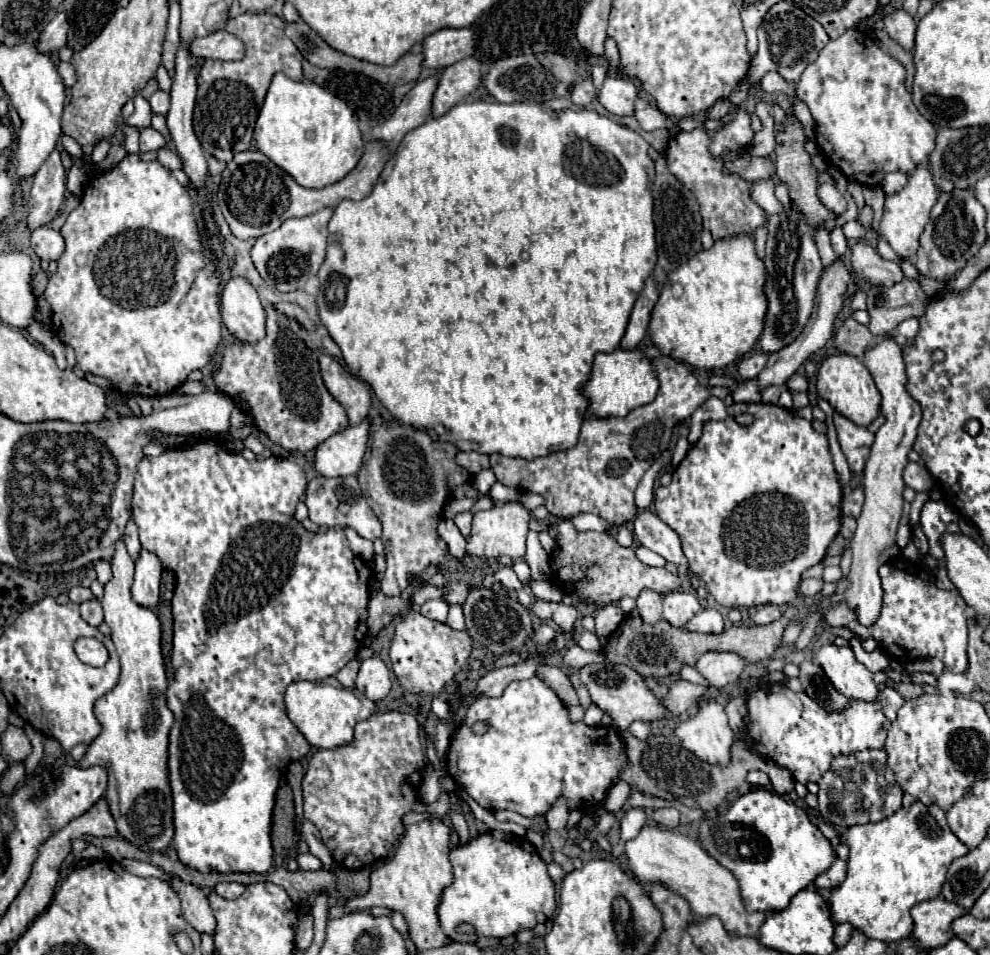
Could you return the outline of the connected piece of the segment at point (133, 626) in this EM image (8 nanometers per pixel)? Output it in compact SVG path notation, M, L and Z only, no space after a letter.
M117 543L117 551L111 561L111 567L113 567L113 579L104 586L101 605L105 613L105 623L111 627L111 639L121 661L121 677L119 683L95 703L95 717L101 723L103 731L87 747L89 755L85 755L85 767L101 765L107 769L109 787L105 797L109 801L109 797L115 797L115 791L119 795L119 811L111 811L117 815L115 821L119 835L129 843L133 843L135 847L165 851L173 839L173 809L171 809L173 801L171 801L171 789L167 779L167 735L173 725L173 713L167 709L165 703L167 677L161 657L161 629L157 615L145 607L139 607L131 599L133 559L129 557L123 543Z

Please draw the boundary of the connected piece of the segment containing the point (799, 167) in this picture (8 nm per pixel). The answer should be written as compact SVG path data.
M787 115L787 125L785 125L785 131L781 135L775 137L777 139L777 177L789 185L789 193L791 193L791 201L801 207L801 213L809 215L809 219L813 219L813 223L823 223L825 219L831 219L833 213L827 211L823 207L823 203L817 199L817 175L815 175L815 169L811 167L811 161L809 161L809 155L803 147L805 143L805 133L803 133L803 127L801 123L793 117L793 115Z

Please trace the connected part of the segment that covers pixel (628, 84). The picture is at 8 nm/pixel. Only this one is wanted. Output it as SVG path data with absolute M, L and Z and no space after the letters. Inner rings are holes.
M609 73L599 93L599 103L613 115L631 115L633 101L637 99L637 87L631 79Z

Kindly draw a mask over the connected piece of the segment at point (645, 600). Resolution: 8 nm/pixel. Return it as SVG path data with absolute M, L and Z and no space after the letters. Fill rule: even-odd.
M643 589L637 597L637 609L639 615L645 623L657 623L661 619L663 613L663 605L661 605L661 595L651 591L651 589Z

